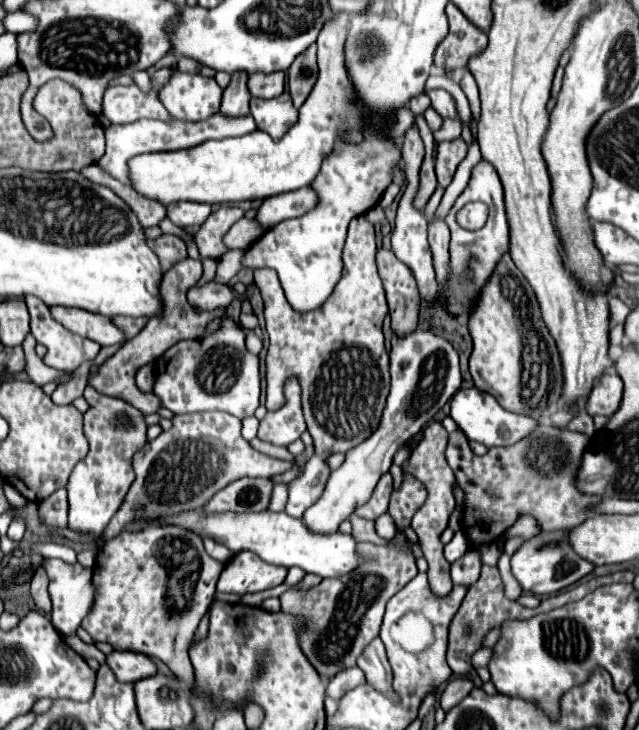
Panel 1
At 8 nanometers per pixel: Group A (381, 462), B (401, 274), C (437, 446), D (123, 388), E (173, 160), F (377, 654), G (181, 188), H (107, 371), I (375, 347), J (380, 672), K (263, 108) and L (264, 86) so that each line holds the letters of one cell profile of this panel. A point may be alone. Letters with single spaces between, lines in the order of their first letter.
A
B
C
D H
E G
F J
I
K
L

